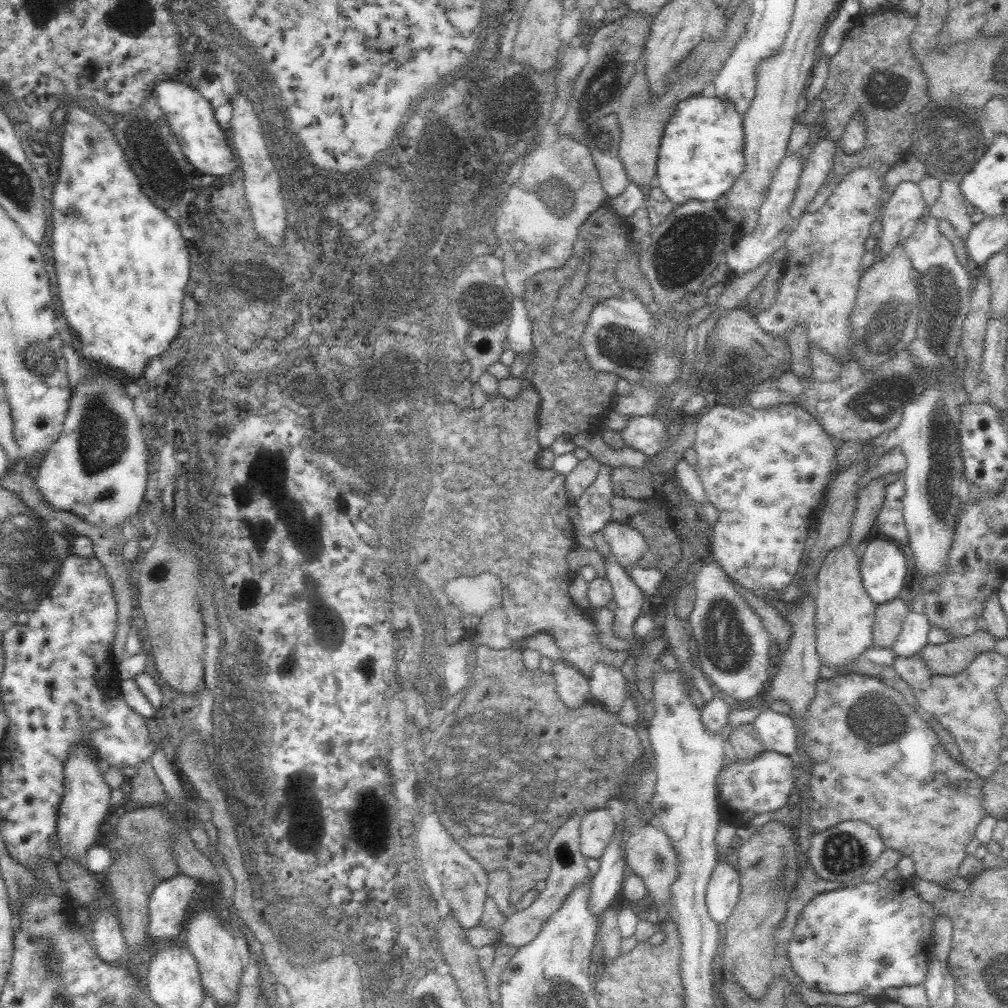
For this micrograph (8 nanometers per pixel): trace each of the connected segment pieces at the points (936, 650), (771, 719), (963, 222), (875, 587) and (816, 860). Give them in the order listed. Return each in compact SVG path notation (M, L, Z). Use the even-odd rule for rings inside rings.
M986 628L977 630L968 636L959 636L950 639L946 643L942 644L930 644L928 643L922 650L922 659L926 663L926 667L932 671L932 673L938 673L938 675L954 675L963 672L972 662L978 658L978 656L994 649L996 645L996 638L992 636Z
M767 708L753 722L762 748L790 756L797 752L797 729L790 714L781 714Z
M948 180L941 184L940 196L936 204L930 206L929 212L936 219L948 220L963 240L967 238L973 225L964 201L964 192L958 184Z
M872 540L867 545L866 552L864 552L861 560L862 583L864 583L868 595L874 603L877 605L884 604L909 594L909 588L905 585L906 574L908 574L907 560L904 557L903 550L895 542L892 540Z
M845 820L813 834L808 863L814 867L820 878L841 884L864 876L886 848L879 832L870 824L858 820Z

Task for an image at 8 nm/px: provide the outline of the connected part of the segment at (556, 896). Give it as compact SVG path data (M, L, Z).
M572 814L554 833L549 842L549 857L551 858L551 871L545 880L545 889L539 891L536 900L525 909L511 911L501 927L501 940L507 945L523 947L540 932L542 925L566 902L567 896L583 882L591 882L592 873L586 865L585 856L579 849L579 828L582 814Z

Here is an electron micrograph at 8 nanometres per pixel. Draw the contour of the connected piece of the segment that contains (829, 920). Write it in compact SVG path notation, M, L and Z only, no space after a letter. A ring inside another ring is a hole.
M884 877L877 879L875 882L862 882L849 887L839 887L830 892L823 892L815 896L802 909L798 915L792 938L788 943L788 952L791 965L794 967L796 974L802 979L802 982L809 988L815 991L832 994L861 994L866 1000L870 1001L876 996L884 995L886 988L914 986L917 984L924 984L926 973L928 970L928 963L930 962L930 950L933 944L933 926L938 917L944 915L942 912L935 912L936 908L932 902L926 902L917 894L917 889L909 879L898 878L896 880L886 880Z

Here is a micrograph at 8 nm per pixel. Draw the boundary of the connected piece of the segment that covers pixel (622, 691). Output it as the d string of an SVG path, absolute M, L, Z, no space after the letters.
M598 662L592 667L589 685L592 698L601 702L610 714L619 718L620 707L628 696L628 684L621 669Z

